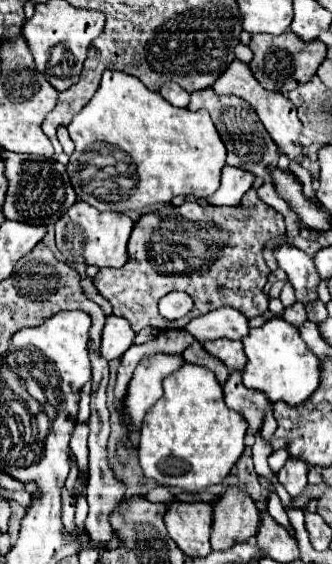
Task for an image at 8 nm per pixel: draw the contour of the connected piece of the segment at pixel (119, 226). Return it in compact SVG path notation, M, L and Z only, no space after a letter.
M77 200L75 206L55 222L55 242L67 262L85 262L99 268L121 268L127 262L127 240L133 230L133 220L121 212L99 212L87 202Z

